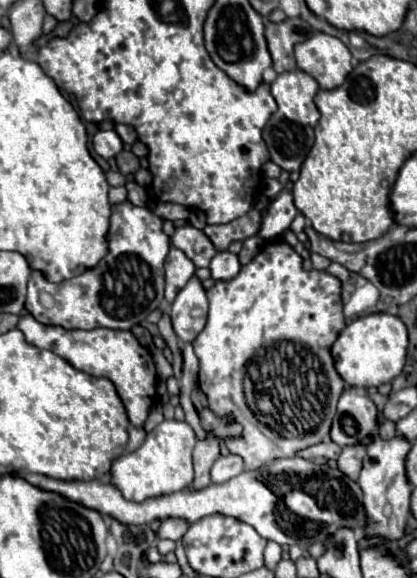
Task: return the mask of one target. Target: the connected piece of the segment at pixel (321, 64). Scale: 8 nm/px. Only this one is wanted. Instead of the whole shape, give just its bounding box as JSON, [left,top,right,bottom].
[295,33,353,89]

